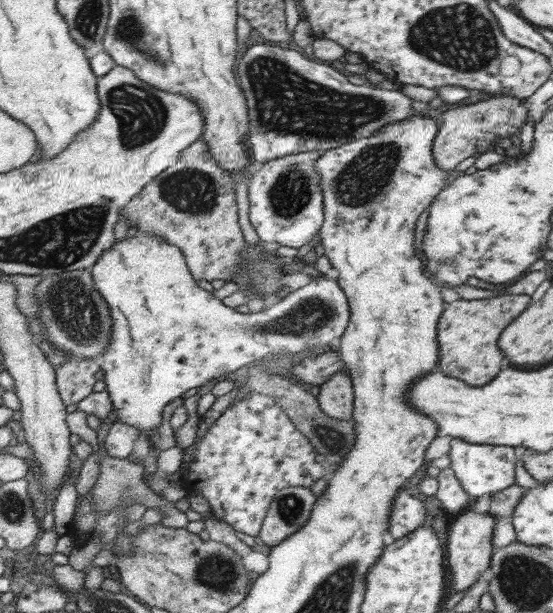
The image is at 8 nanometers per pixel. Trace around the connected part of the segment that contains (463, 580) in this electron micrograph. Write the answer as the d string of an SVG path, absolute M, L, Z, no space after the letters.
M467 506L457 516L449 520L449 532L447 532L447 566L450 568L450 591L452 594L465 590L478 578L487 573L492 555L491 535L496 518L489 513L475 513Z

